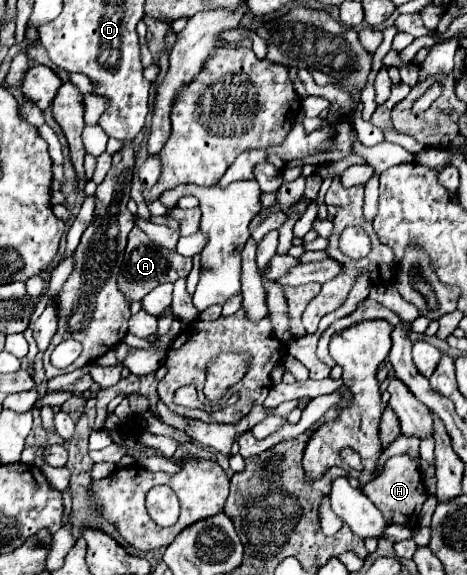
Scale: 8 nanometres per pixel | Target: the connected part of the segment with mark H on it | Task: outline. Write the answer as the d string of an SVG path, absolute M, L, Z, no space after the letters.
M410 454L392 456L384 464L384 470L378 474L378 478L368 482L368 486L362 486L362 490L374 502L374 506L384 514L388 524L404 524L408 528L418 526L418 516L420 516L422 504L426 502L428 494L422 484L420 468L418 468L418 462L414 456L410 456Z

